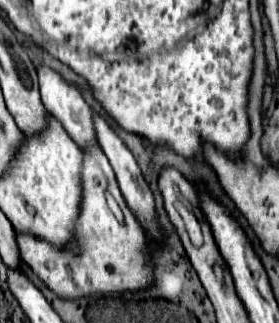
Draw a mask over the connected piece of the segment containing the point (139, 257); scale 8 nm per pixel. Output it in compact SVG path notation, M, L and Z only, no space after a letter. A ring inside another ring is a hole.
M96 146L84 154L84 198L78 218L78 242L78 250L70 254L60 248L50 248L50 244L42 244L42 240L34 240L32 236L18 234L22 260L62 300L78 300L90 294L138 292L156 284L152 254L144 230L126 206L108 158ZM110 198L122 212L120 220Z

